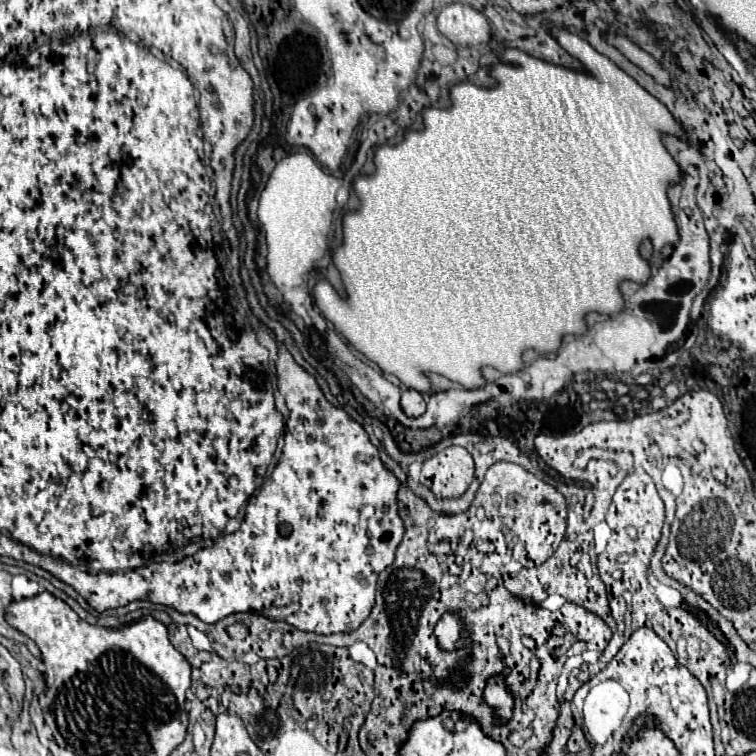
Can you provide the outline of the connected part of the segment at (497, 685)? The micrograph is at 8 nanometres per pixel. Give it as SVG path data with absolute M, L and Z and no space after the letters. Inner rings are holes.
M505 667L497 675L491 675L483 689L483 703L493 709L495 717L499 719L499 725L505 725L511 721L513 705L515 705L515 697L507 689L507 675L509 675L509 667Z

